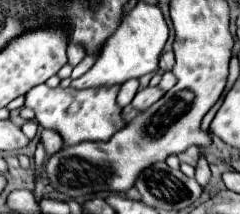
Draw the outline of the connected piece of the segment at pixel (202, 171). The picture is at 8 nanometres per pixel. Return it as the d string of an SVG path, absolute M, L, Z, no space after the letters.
M201 156L199 166L197 166L197 172L195 172L195 180L205 188L207 182L209 182L209 178L211 178L211 170L209 170L209 166L207 166L207 160Z

